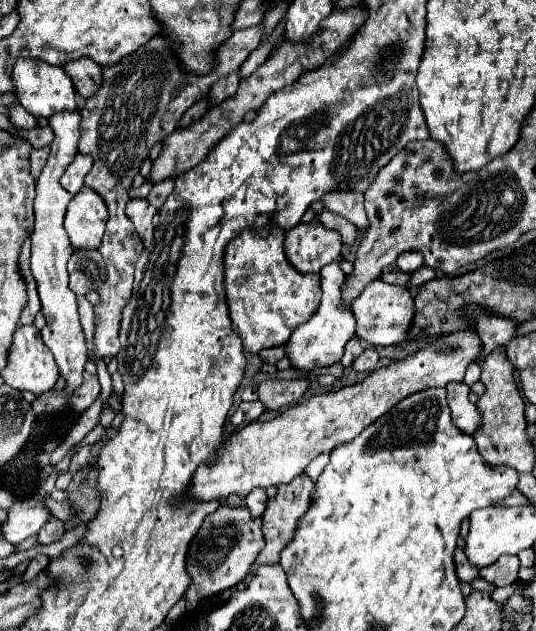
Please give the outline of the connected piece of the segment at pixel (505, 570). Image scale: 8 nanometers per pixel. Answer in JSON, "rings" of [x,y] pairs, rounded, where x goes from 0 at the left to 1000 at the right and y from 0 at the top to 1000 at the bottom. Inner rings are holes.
{"rings":[[[938,880],[924,889],[924,895],[901,902],[897,914],[920,930],[938,930],[965,921],[965,905],[968,905],[968,883]]]}

